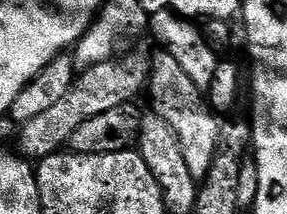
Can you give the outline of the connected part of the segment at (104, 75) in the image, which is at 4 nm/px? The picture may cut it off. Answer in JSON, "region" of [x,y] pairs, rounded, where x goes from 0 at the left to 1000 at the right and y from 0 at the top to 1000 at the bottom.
{"region":[[[425,262],[369,280],[321,318],[286,322],[265,350],[254,402],[240,439],[226,439],[226,458],[202,467],[178,509],[129,533],[129,551],[101,551],[101,570],[87,570],[63,603],[63,706],[111,757],[171,738],[192,710],[223,706],[240,645],[254,645],[254,621],[293,570],[310,570],[310,551],[338,551],[338,533],[369,533],[404,495],[481,472],[481,449],[495,430],[502,444],[526,369],[530,285],[516,266],[509,280],[498,262]]]}

